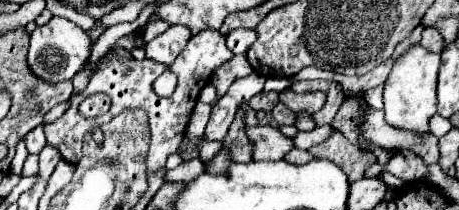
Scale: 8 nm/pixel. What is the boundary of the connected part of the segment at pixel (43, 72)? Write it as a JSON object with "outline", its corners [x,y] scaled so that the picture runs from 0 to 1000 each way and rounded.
{"outline":[[[115,81],[102,119],[81,129],[68,157],[68,205],[63,205],[63,319],[81,367],[94,367],[102,386],[137,386],[137,376],[159,376],[163,348],[176,338],[185,290],[194,281],[198,252],[198,186],[194,167],[163,110],[137,81]]]}

